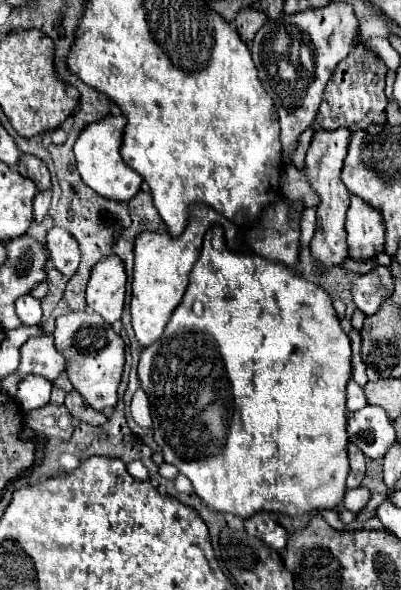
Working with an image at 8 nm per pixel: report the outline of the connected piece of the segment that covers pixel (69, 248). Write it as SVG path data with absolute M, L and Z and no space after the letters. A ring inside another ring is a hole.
M52 227L46 233L46 249L50 253L54 267L62 275L72 277L78 271L78 265L80 265L78 241L74 241L74 237L66 233L62 227Z

